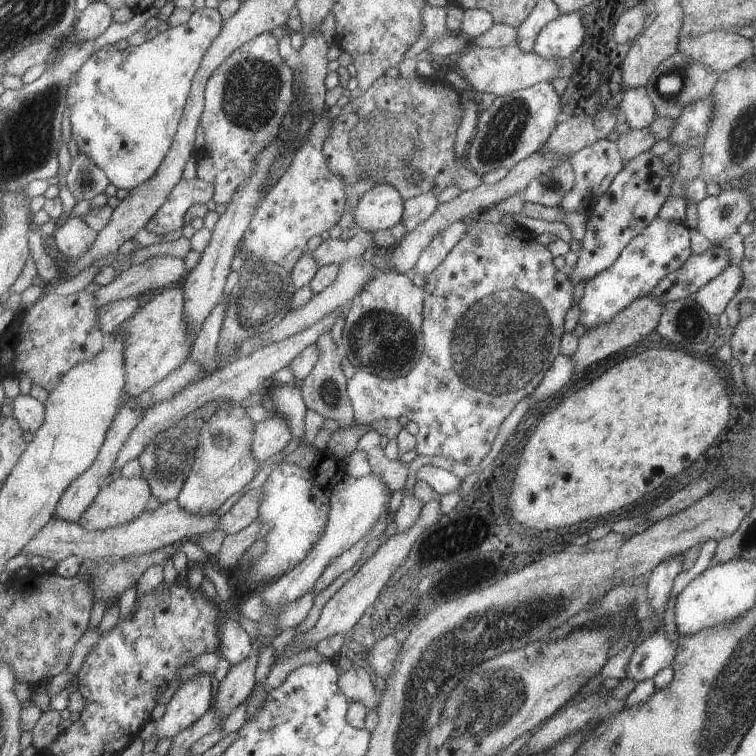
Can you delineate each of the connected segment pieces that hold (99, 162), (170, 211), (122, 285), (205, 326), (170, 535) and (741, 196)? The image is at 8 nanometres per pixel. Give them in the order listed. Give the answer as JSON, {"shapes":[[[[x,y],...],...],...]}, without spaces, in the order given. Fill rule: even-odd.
{"shapes":[[[[203,8],[196,9],[192,12],[192,17],[186,24],[176,27],[170,27],[166,32],[160,32],[152,40],[144,42],[141,46],[128,46],[124,50],[116,50],[112,45],[106,45],[100,51],[96,52],[85,64],[75,73],[72,83],[68,89],[67,106],[71,110],[72,135],[76,140],[76,144],[80,149],[80,153],[91,158],[91,160],[105,173],[108,181],[118,189],[128,189],[132,191],[134,188],[146,183],[153,178],[158,168],[161,167],[162,160],[168,153],[168,148],[173,145],[176,138],[178,128],[181,125],[181,119],[185,112],[186,104],[189,100],[189,93],[192,91],[192,83],[201,68],[201,64],[206,56],[209,48],[214,44],[215,40],[221,35],[224,27],[224,20],[221,13],[217,9]]],[[[203,179],[182,180],[148,222],[146,230],[164,237],[170,231],[184,228],[184,216],[188,209],[196,204],[207,204],[213,200],[214,192],[213,185]]],[[[153,257],[144,263],[127,266],[122,274],[108,285],[101,285],[92,293],[98,307],[118,300],[139,298],[148,290],[167,288],[182,282],[188,274],[184,260],[177,257]]],[[[223,301],[215,305],[202,324],[202,329],[193,340],[193,348],[189,359],[206,367],[209,370],[209,374],[217,368],[218,342],[221,336],[226,308],[227,306]]],[[[176,499],[162,503],[154,511],[147,511],[138,516],[137,520],[130,523],[110,528],[104,531],[89,531],[77,521],[74,523],[58,518],[50,520],[38,535],[30,540],[28,546],[22,552],[28,558],[41,556],[51,559],[56,563],[69,559],[70,556],[78,556],[88,560],[99,560],[105,558],[124,558],[131,555],[142,555],[146,552],[161,550],[162,548],[176,542],[190,540],[192,536],[208,536],[217,530],[220,516],[216,513],[199,516],[182,509]]],[[[735,188],[722,190],[718,196],[708,196],[696,204],[698,214],[697,231],[703,233],[713,244],[730,234],[746,222],[752,210],[750,196]]]]}

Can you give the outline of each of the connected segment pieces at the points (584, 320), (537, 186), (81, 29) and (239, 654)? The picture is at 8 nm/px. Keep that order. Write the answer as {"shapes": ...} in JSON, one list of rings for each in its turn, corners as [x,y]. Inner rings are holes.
{"shapes":[[[[662,220],[653,221],[621,253],[621,257],[611,268],[600,272],[586,282],[584,296],[580,300],[580,320],[586,330],[609,324],[624,311],[636,298],[642,299],[651,292],[667,275],[683,267],[692,252],[692,232],[684,222]]],[[[564,159],[554,169],[535,178],[520,192],[523,200],[544,207],[558,207],[575,184],[573,165]]],[[[95,1],[81,11],[72,30],[72,38],[80,42],[96,39],[113,23],[113,10],[108,3]]],[[[226,618],[220,629],[220,648],[222,656],[231,666],[243,662],[252,651],[252,638],[241,628],[238,621]]]]}

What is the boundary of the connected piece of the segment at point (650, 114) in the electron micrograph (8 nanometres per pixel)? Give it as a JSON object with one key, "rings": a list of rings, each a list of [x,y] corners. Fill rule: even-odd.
{"rings":[[[645,87],[623,90],[620,111],[623,119],[632,129],[648,129],[656,118],[655,107]]]}

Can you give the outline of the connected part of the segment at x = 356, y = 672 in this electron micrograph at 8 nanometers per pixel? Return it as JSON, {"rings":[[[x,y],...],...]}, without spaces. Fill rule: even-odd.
{"rings":[[[350,668],[343,672],[340,690],[350,700],[360,701],[368,710],[377,709],[379,702],[383,700],[382,691],[376,689],[365,668]]]}

